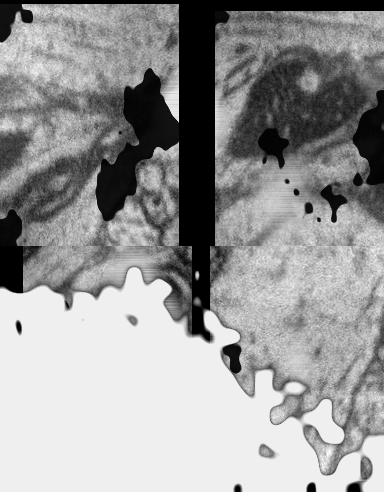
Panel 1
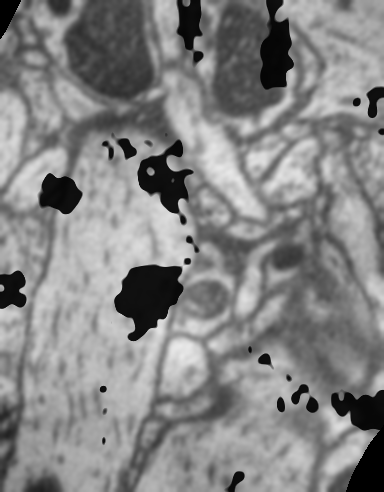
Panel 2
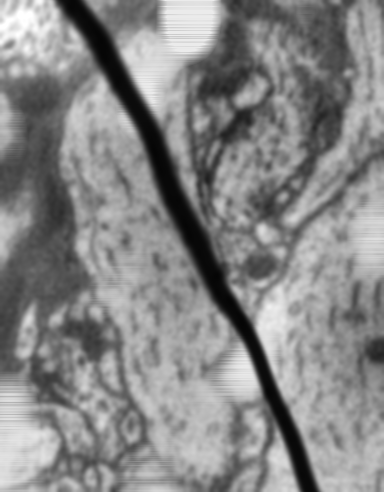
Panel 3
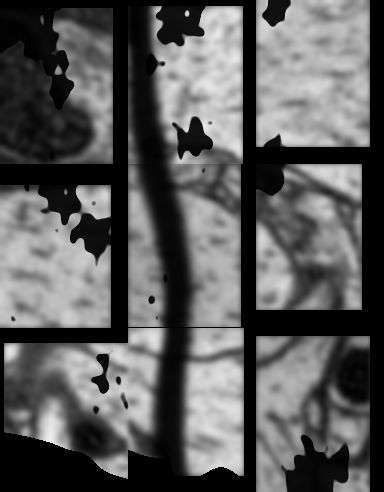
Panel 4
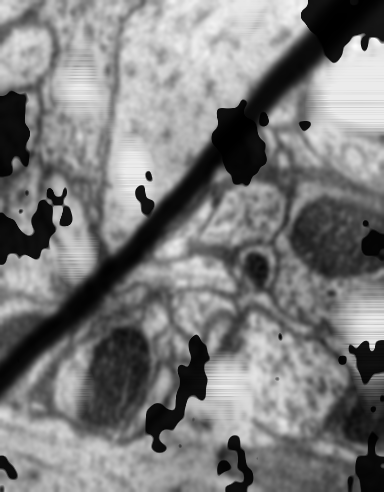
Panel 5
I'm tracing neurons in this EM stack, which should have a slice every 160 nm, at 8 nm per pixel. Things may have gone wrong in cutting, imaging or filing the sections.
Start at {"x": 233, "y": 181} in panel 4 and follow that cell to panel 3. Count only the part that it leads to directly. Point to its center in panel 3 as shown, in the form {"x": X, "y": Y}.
{"x": 370, "y": 118}

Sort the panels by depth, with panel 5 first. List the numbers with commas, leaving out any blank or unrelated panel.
5, 2, 1, 3, 4

